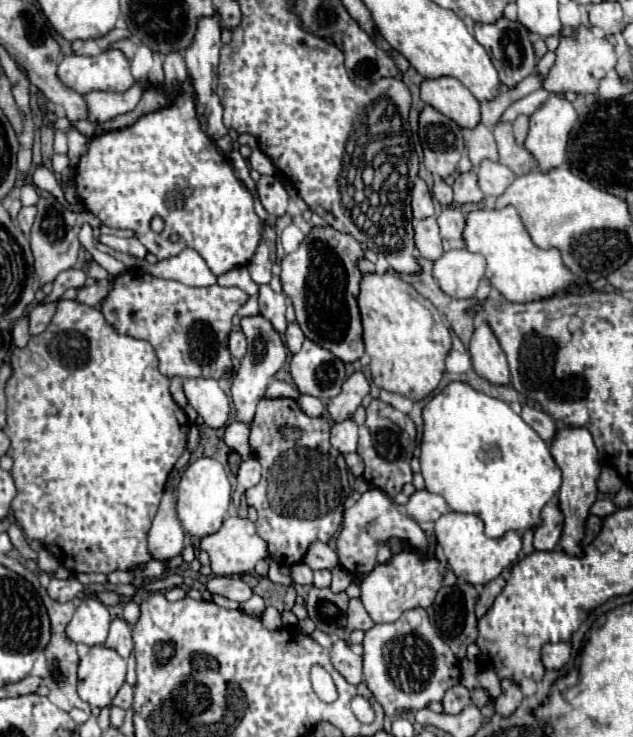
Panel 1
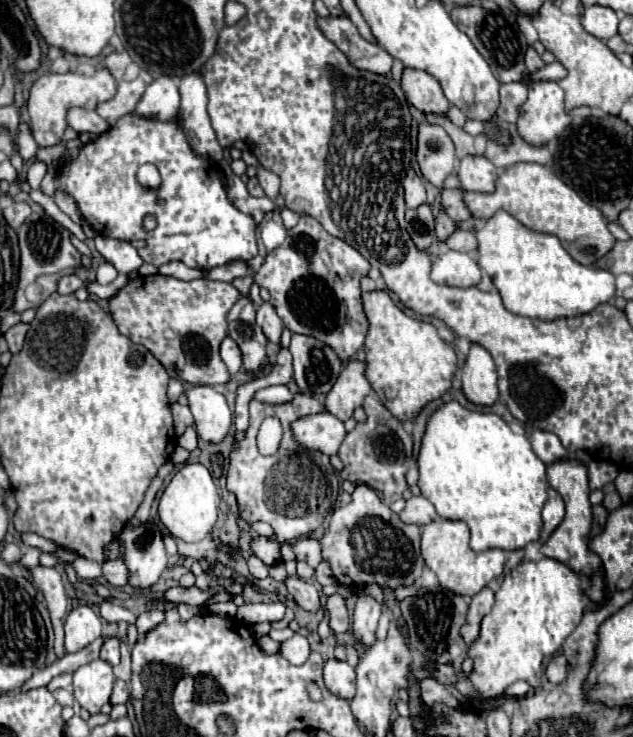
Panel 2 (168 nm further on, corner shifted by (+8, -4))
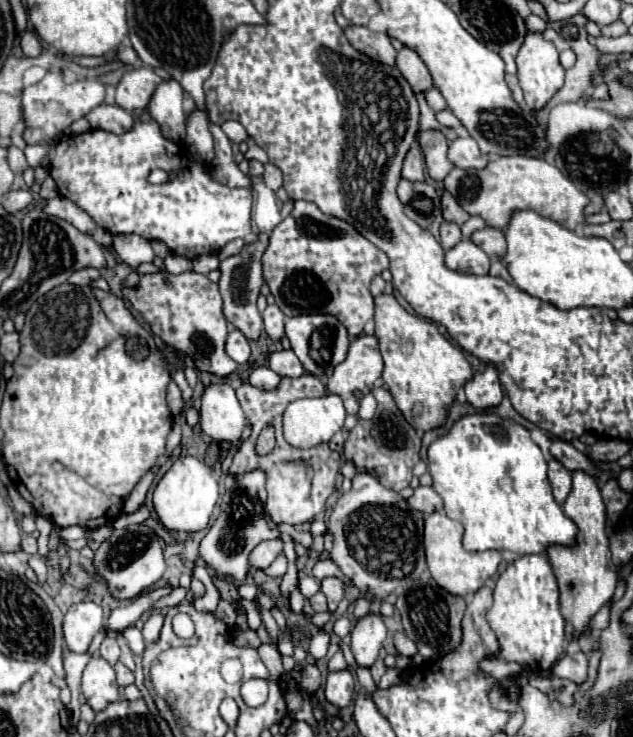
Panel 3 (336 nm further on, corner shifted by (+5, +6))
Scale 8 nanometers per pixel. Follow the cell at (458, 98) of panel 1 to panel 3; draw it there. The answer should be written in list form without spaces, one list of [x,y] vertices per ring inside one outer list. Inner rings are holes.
[[[403,46],[397,54],[397,68],[415,92],[425,92],[433,86],[433,80],[431,80],[431,74],[429,74],[427,66],[417,56],[417,52],[413,52],[407,46]]]

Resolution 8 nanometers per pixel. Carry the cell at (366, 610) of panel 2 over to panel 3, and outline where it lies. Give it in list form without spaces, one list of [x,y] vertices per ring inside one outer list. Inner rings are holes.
[[[369,614],[355,624],[351,632],[351,652],[355,656],[357,666],[371,668],[375,664],[385,636],[387,636],[387,628],[381,616]]]

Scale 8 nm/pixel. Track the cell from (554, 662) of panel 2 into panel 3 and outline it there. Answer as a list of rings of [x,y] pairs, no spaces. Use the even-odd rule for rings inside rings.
[[[583,652],[563,656],[553,668],[553,674],[559,678],[573,680],[575,684],[583,684],[587,680],[587,656]]]

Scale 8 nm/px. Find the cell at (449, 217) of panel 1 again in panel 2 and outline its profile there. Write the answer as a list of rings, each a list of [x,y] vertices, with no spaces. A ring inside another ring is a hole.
[[[456,228],[456,232],[452,232],[452,236],[448,236],[448,240],[444,240],[444,244],[458,252],[474,252],[476,250],[474,232],[462,230],[462,228]]]

